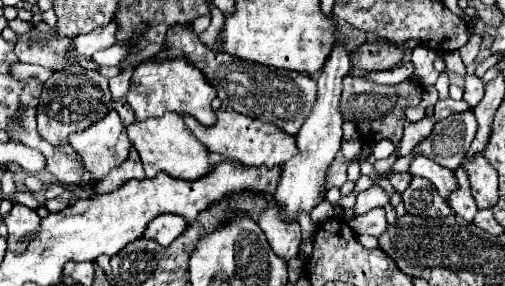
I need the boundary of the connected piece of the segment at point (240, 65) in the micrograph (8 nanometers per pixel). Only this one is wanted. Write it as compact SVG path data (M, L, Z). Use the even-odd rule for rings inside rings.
M175 24L173 28L169 28L165 46L187 52L189 64L199 68L207 76L209 84L217 90L219 98L227 100L233 106L233 110L251 118L259 118L263 122L279 124L285 128L285 132L297 134L303 120L309 116L315 104L315 80L311 76L267 68L261 64L251 64L251 62L233 58L231 54L215 54L209 48L205 48L205 44L193 32L191 24ZM193 56L203 56L203 58L193 58Z

